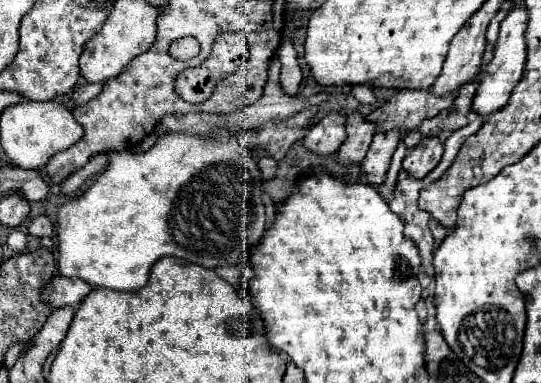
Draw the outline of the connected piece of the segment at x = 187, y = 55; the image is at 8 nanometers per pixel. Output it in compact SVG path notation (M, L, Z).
M184 37L172 43L172 53L176 59L192 59L200 52L200 45L193 37Z

